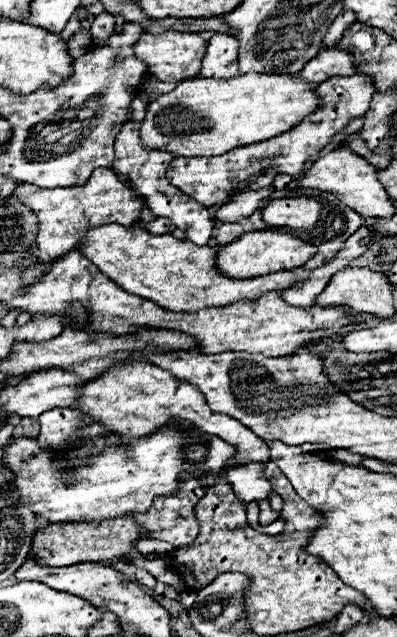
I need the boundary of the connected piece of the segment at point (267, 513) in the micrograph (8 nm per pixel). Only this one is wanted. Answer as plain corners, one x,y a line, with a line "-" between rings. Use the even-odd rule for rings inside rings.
259,505
259,525
271,525
281,515
271,509
271,505

